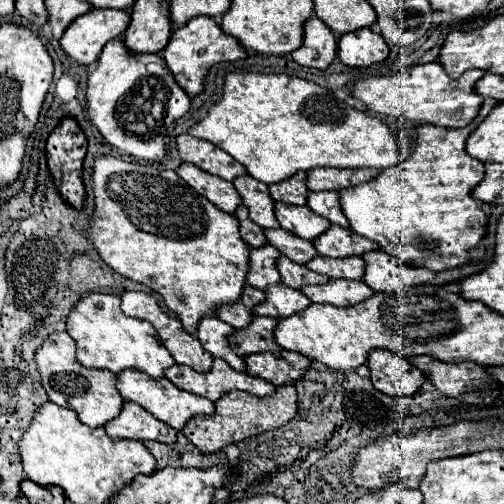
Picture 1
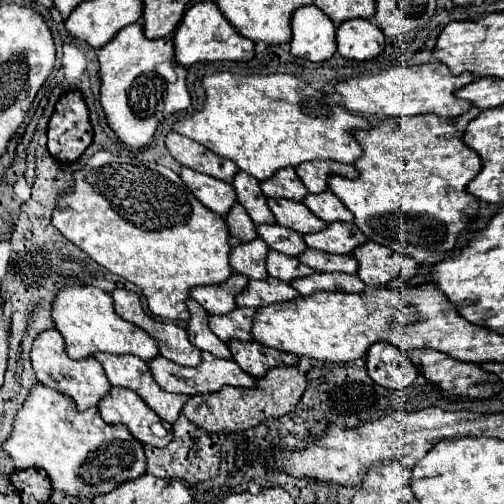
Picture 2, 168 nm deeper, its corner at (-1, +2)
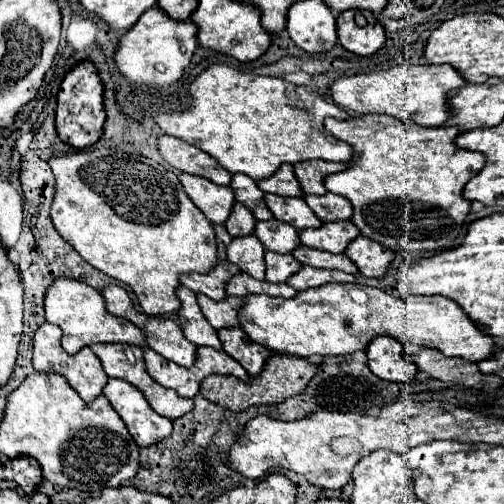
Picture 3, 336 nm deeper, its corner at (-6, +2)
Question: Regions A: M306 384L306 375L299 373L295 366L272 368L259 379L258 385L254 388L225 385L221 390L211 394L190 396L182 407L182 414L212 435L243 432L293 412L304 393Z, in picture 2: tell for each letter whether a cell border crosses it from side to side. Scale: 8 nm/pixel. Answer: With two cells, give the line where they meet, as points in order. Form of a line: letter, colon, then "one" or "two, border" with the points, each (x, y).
A: one

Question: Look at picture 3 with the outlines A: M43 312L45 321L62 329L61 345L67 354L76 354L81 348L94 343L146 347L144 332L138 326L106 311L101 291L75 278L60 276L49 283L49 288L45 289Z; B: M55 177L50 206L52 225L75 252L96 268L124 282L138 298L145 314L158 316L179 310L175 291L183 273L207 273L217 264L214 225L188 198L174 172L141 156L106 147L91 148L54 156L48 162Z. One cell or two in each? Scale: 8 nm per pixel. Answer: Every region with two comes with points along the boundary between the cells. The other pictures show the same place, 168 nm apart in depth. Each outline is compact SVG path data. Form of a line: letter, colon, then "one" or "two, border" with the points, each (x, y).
A: one
B: one

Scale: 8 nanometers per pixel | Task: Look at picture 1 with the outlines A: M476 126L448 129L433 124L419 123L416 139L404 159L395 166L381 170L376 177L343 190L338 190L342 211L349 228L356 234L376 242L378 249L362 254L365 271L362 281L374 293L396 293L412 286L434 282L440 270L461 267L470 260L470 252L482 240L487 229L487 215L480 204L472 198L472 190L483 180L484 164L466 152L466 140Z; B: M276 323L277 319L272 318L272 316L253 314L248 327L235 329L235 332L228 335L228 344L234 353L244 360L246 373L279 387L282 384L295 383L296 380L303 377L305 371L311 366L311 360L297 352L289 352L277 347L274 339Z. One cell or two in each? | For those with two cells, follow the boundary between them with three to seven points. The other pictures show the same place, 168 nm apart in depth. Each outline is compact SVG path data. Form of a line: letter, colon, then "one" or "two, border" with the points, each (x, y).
A: two, border (378, 248), (391, 253), (399, 261), (427, 267), (436, 275)
B: two, border (279, 349), (257, 351), (242, 357)

